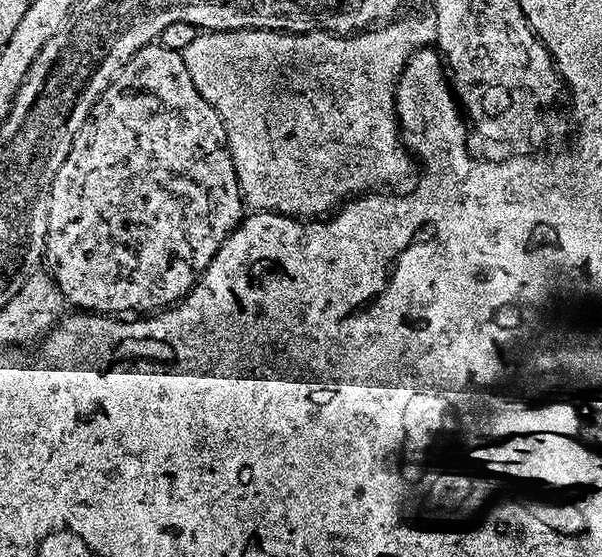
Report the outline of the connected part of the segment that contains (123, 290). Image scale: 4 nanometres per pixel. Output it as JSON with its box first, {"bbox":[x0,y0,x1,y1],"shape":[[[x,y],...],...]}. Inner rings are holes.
{"bbox":[44,42,246,314],"shape":[[[153,42],[142,50],[138,50],[133,56],[124,64],[124,67],[113,76],[112,81],[106,86],[106,90],[102,93],[97,100],[92,104],[90,114],[84,119],[84,125],[76,131],[76,137],[72,140],[70,146],[70,154],[66,154],[66,158],[62,162],[62,166],[54,174],[51,185],[48,189],[48,233],[44,235],[44,256],[46,257],[47,271],[55,280],[57,286],[60,288],[61,293],[64,295],[65,301],[69,305],[77,304],[77,309],[80,310],[93,310],[98,314],[152,314],[157,310],[162,310],[167,306],[174,304],[183,299],[183,296],[191,292],[195,287],[197,280],[199,280],[201,273],[204,272],[208,263],[211,262],[214,254],[220,248],[221,242],[231,234],[233,228],[239,225],[242,217],[246,212],[246,204],[242,199],[240,190],[240,183],[236,177],[234,170],[234,162],[232,156],[228,153],[228,135],[224,129],[224,123],[216,108],[210,102],[206,102],[206,98],[202,98],[200,91],[194,86],[194,82],[190,78],[190,70],[186,70],[186,62],[183,55],[179,51],[166,47],[161,42]]]}

